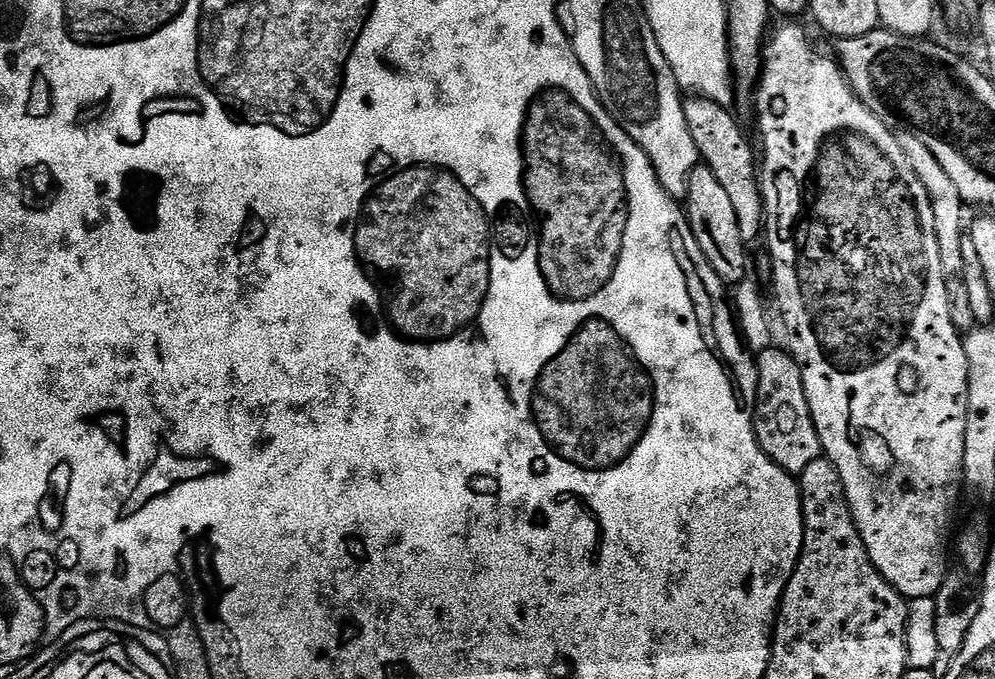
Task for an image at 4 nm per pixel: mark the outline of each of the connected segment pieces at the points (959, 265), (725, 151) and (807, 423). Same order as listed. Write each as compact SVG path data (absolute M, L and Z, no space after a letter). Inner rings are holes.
M904 130L899 133L900 145L910 162L914 166L914 172L926 186L926 194L930 206L934 210L934 234L938 234L938 255L942 257L942 274L946 278L946 298L950 302L950 322L961 334L967 334L977 327L978 321L974 314L974 306L970 306L970 294L966 291L966 278L964 277L964 263L962 262L962 238L966 234L966 220L964 224L964 211L966 205L958 194L958 186L946 170L942 170L938 158L930 154L926 142L922 142L911 132Z
M689 95L684 100L686 126L690 126L690 138L694 138L694 146L698 146L701 161L710 170L714 170L718 183L726 189L726 195L734 205L734 214L738 217L738 230L742 234L742 242L752 246L759 236L761 239L766 228L766 209L764 194L760 190L758 152L754 144L752 149L747 134L740 129L732 110L731 107L707 100L704 96Z
M770 346L755 353L756 366L756 409L752 425L756 431L758 446L782 470L799 477L810 462L821 459L822 449L810 406L806 402L806 390L802 386L800 364L787 347Z

